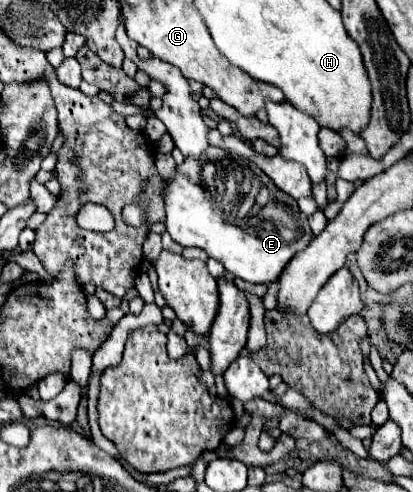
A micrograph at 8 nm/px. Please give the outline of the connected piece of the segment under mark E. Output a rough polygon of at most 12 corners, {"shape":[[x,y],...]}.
{"shape":[[214,145],[164,179],[164,223],[272,283],[312,239],[252,161]]}

